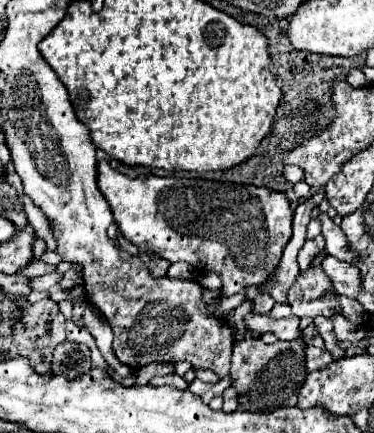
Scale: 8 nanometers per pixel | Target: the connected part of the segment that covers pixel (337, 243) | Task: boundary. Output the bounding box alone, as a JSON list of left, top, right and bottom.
[319,213,357,263]

